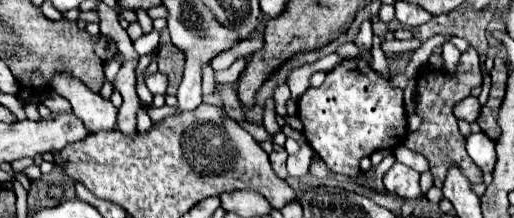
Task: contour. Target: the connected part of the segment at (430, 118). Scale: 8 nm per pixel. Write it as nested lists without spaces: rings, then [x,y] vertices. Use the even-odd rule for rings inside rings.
[[[470,48],[468,52],[464,52],[460,56],[460,64],[454,74],[448,74],[442,70],[426,70],[426,68],[420,68],[416,74],[416,98],[414,100],[416,100],[416,114],[422,118],[422,124],[420,124],[418,132],[410,132],[406,136],[404,146],[410,148],[412,152],[422,154],[428,160],[436,188],[442,188],[450,166],[458,166],[470,182],[482,182],[482,172],[480,172],[480,168],[476,168],[476,164],[468,156],[468,152],[464,148],[466,140],[458,132],[458,122],[452,114],[454,104],[460,102],[462,98],[470,96],[470,90],[480,84],[482,84],[480,62],[478,62],[478,54],[474,48]]]

